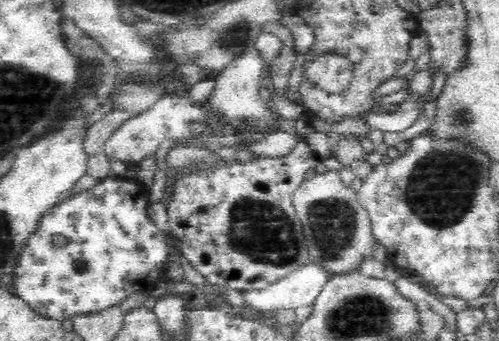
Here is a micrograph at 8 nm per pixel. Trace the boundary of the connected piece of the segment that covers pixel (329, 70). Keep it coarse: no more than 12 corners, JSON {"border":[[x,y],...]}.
{"border":[[324,53],[304,74],[330,93],[342,93],[353,74],[351,60]]}

